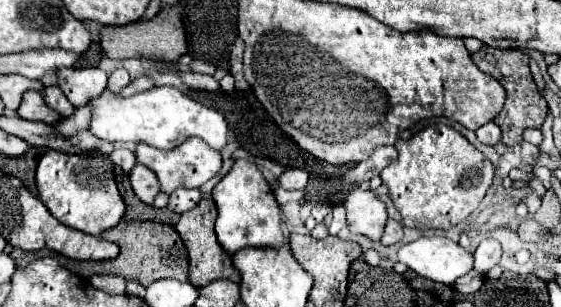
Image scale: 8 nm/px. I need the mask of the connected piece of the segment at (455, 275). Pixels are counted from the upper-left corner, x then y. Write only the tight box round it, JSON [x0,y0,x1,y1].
[399,237,473,285]

